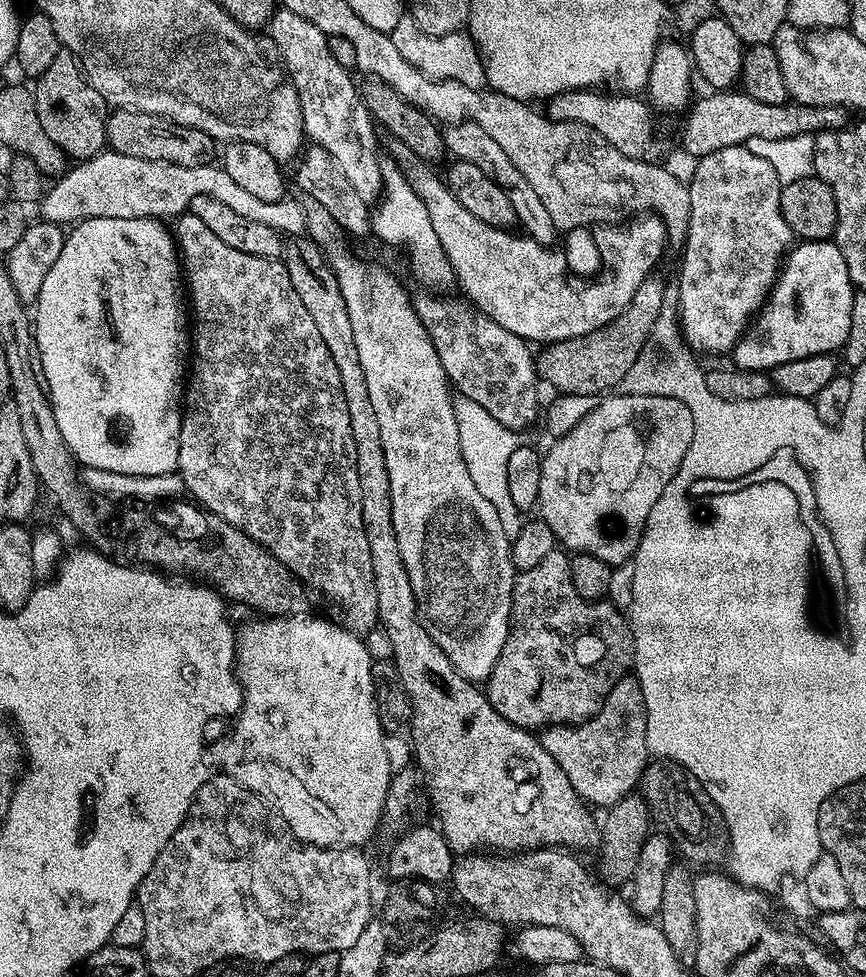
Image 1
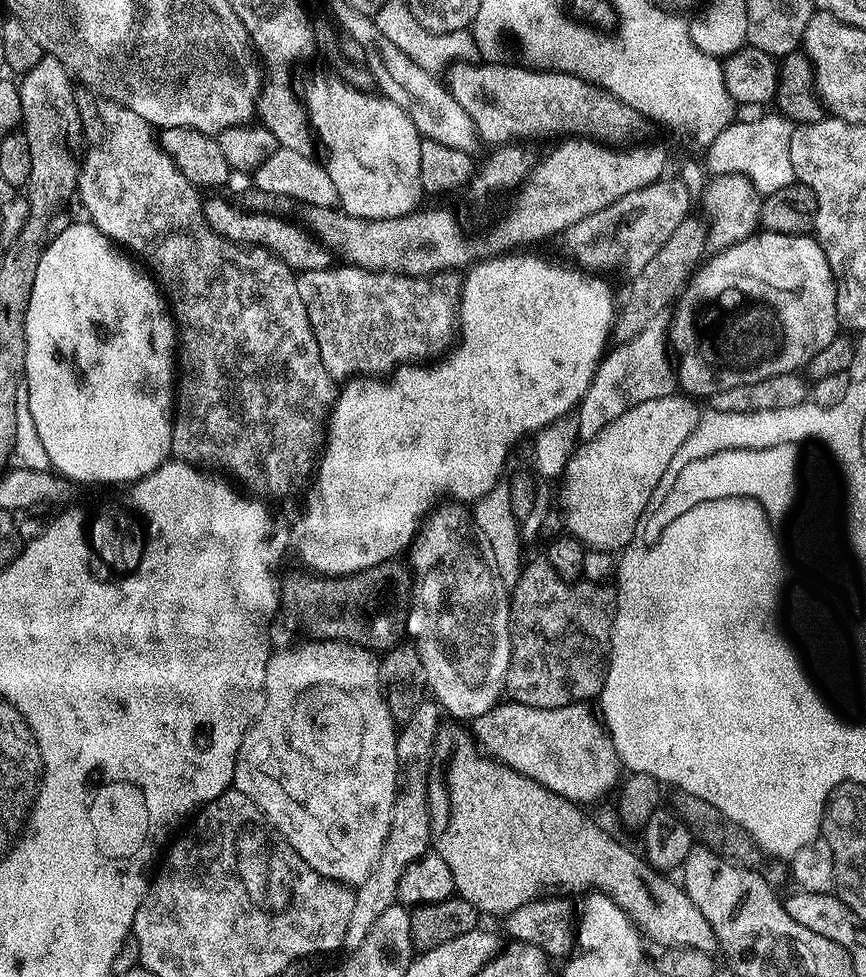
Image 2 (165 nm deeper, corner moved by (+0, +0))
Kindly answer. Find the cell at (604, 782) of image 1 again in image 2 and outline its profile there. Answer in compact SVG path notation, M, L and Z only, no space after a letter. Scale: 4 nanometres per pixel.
M506 700L471 721L471 735L497 763L546 786L552 793L587 804L602 797L612 786L614 788L620 778L620 763L613 742L589 708L585 703L534 708Z

